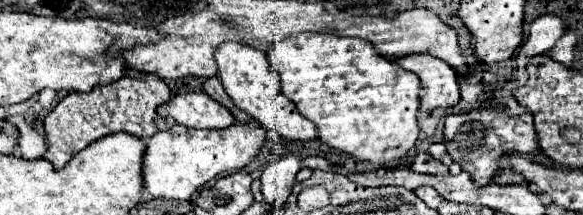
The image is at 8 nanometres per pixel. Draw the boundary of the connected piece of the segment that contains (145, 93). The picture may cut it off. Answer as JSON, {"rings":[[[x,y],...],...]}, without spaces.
{"rings":[[[141,74],[141,76],[123,76],[117,82],[105,84],[105,86],[97,86],[95,90],[83,94],[83,92],[71,92],[67,94],[45,118],[45,136],[47,136],[47,152],[45,152],[45,160],[49,160],[53,164],[55,170],[63,168],[79,150],[83,150],[85,146],[89,146],[91,142],[109,136],[109,134],[117,134],[117,132],[125,132],[137,138],[149,138],[155,132],[159,132],[159,126],[155,122],[157,118],[157,108],[161,104],[165,104],[171,98],[169,86],[155,74]]]}

